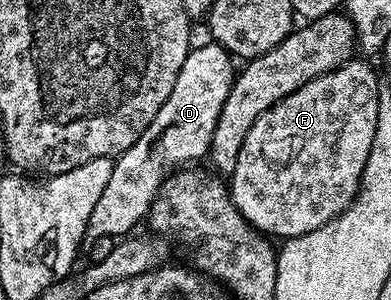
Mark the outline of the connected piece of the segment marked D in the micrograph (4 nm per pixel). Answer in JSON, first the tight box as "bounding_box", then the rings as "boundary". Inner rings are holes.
{"bounding_box":[85,41,234,241],"boundary":[[[207,41],[201,45],[193,46],[189,51],[186,61],[182,61],[182,69],[178,69],[178,81],[174,81],[174,89],[170,89],[170,97],[162,101],[162,109],[154,113],[154,121],[150,121],[148,128],[130,145],[130,149],[123,151],[121,155],[115,156],[110,173],[110,182],[106,189],[102,189],[102,197],[94,205],[90,213],[90,221],[86,225],[85,240],[91,241],[98,237],[127,236],[135,232],[140,223],[140,218],[147,216],[152,209],[152,203],[158,198],[160,187],[169,175],[181,170],[185,165],[192,165],[195,159],[200,159],[209,154],[212,149],[212,138],[214,137],[214,125],[218,125],[218,117],[222,113],[222,105],[226,105],[226,97],[230,97],[230,89],[234,78],[234,67],[232,71],[233,56],[229,55],[225,47],[221,47],[215,41]]]}

